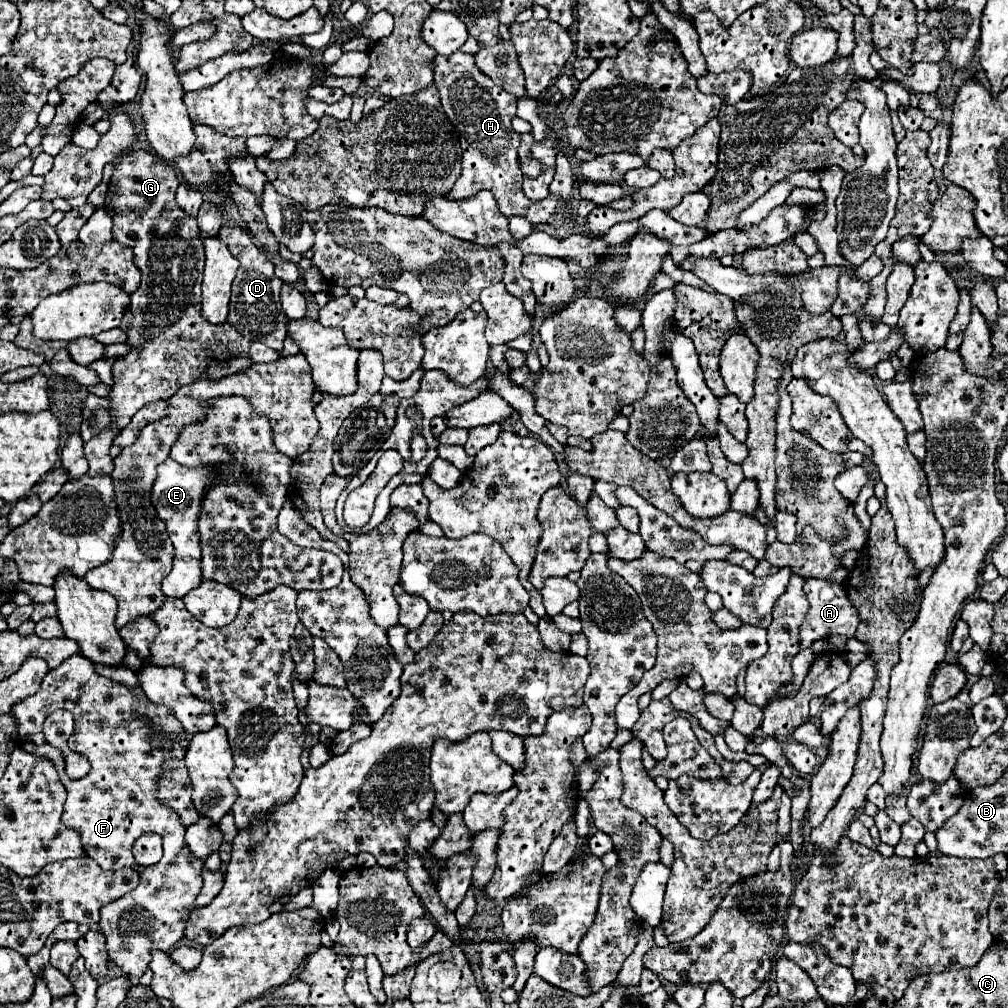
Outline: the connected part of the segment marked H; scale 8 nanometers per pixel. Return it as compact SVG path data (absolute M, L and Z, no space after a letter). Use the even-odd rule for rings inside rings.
M455 52L451 56L435 56L433 72L443 110L453 122L463 148L463 174L449 192L449 198L465 200L481 190L489 190L505 218L523 216L531 224L545 224L557 212L559 198L553 198L551 194L541 202L529 202L529 198L523 196L523 174L517 166L517 132L511 128L511 120L517 114L517 98L481 74L473 62L473 54Z

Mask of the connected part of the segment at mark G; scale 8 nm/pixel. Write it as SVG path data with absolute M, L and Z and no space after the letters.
M131 150L115 162L115 170L109 182L109 192L105 198L103 208L113 218L113 240L133 250L133 262L141 270L141 286L131 294L131 314L133 322L127 328L127 344L131 350L117 358L113 364L113 386L109 392L109 416L111 424L85 442L85 458L89 460L89 476L95 474L111 474L113 460L109 456L109 448L115 436L131 422L141 406L171 398L181 386L197 382L197 380L219 380L231 374L245 372L253 362L249 358L249 340L237 334L233 326L227 322L227 336L225 326L211 324L201 316L201 282L203 282L203 242L199 236L199 226L195 218L189 218L175 202L175 190L179 186L179 176L173 164L157 158L157 154L147 150Z

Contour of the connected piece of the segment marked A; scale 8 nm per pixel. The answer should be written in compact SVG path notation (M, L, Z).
M809 580L809 582L805 582L803 590L805 590L807 600L809 600L809 612L805 616L805 622L801 624L801 650L809 648L815 640L819 640L823 636L829 636L829 634L839 634L839 636L845 636L845 638L853 638L855 628L859 624L859 618L857 618L855 606L849 602L841 584L831 582L831 580L829 582Z

